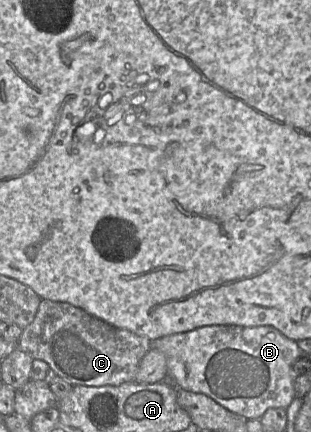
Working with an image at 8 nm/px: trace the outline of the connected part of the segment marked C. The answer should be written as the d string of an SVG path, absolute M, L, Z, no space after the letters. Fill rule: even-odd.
M42 299L31 324L22 330L18 348L46 362L72 386L119 386L134 382L139 364L152 341L129 330L114 327L69 303Z

